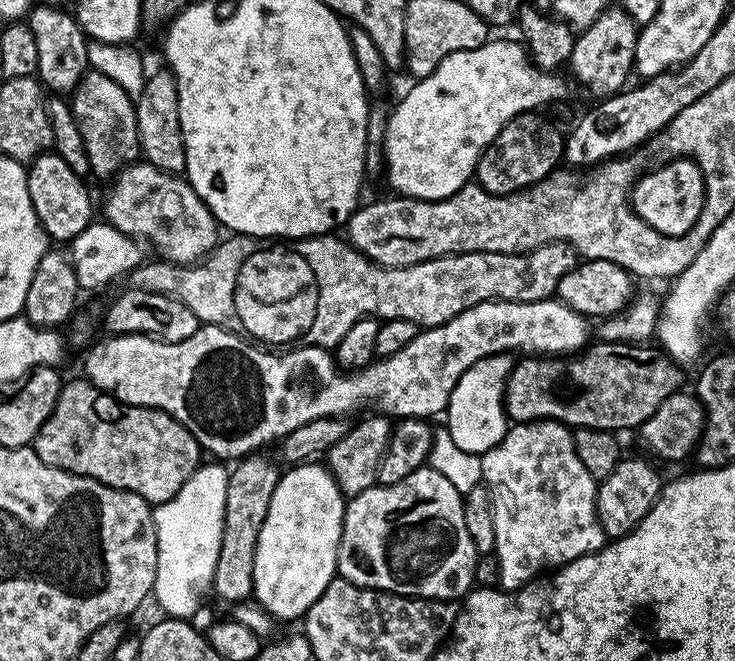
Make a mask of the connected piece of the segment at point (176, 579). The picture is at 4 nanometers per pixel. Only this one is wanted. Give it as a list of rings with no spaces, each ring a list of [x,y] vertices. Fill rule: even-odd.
[[[201,463],[174,498],[152,509],[158,542],[158,566],[152,596],[160,603],[164,611],[161,613],[168,618],[192,618],[200,608],[200,595],[211,585],[214,566],[218,562],[229,469],[223,463],[212,463],[216,464]]]

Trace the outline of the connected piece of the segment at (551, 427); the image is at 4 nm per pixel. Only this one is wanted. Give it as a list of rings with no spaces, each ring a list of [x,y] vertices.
[[[531,420],[528,424],[512,424],[504,436],[502,450],[493,450],[485,452],[480,457],[482,470],[484,471],[482,483],[488,487],[488,493],[492,496],[492,509],[494,510],[494,542],[496,543],[495,556],[498,558],[500,567],[499,587],[504,590],[515,590],[523,588],[529,580],[535,580],[541,574],[551,573],[557,568],[574,562],[591,552],[597,552],[599,548],[604,547],[606,537],[602,526],[596,520],[596,485],[597,480],[582,466],[578,454],[574,454],[574,438],[572,437],[573,429],[566,424],[561,424],[558,420]]]

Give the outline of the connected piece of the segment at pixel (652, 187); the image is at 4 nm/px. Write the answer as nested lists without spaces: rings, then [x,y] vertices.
[[[672,158],[661,168],[645,171],[632,185],[630,203],[632,209],[640,215],[658,234],[667,236],[685,236],[698,222],[704,205],[704,175],[692,158]]]

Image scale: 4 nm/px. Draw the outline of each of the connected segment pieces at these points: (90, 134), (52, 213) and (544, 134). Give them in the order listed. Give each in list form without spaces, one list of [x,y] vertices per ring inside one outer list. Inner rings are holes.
[[[89,70],[70,93],[70,103],[74,122],[78,122],[78,134],[82,134],[82,142],[86,142],[88,167],[93,177],[96,175],[112,178],[123,168],[137,163],[140,143],[136,102],[126,94],[126,90],[122,90],[122,86],[118,86],[118,82],[106,78],[106,74]]]
[[[55,151],[44,152],[31,161],[28,168],[30,202],[34,202],[35,213],[51,241],[70,242],[93,223],[92,200],[84,183],[81,176],[74,174],[74,170],[70,170],[70,166],[66,166]]]
[[[534,110],[516,115],[499,131],[495,141],[488,144],[486,151],[480,155],[474,176],[477,183],[488,193],[507,196],[518,192],[544,180],[549,173],[561,165],[565,141],[563,131],[560,132],[540,115],[542,114]]]

